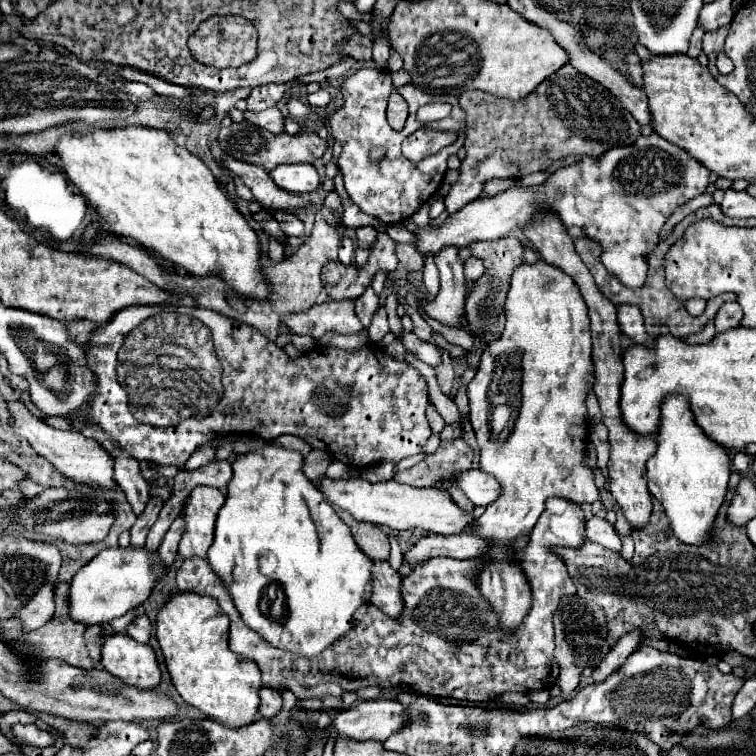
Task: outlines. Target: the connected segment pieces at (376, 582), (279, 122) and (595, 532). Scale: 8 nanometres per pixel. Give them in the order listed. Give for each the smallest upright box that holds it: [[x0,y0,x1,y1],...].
[[371,561,405,619],[245,107,285,135],[587,515,621,551]]

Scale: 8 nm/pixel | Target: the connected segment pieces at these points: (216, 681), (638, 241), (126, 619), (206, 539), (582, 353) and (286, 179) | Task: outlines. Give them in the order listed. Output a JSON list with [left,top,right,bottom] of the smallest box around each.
[[157,593,261,727],[403,133,709,289],[108,605,144,632],[179,485,225,559],[467,259,599,633],[271,163,321,193]]

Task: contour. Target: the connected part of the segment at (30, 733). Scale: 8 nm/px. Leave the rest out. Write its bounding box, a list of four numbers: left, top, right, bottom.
[11,725,55,747]

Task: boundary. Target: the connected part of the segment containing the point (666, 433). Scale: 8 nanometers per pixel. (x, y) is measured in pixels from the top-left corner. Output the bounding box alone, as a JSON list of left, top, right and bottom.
[647,397,731,545]

